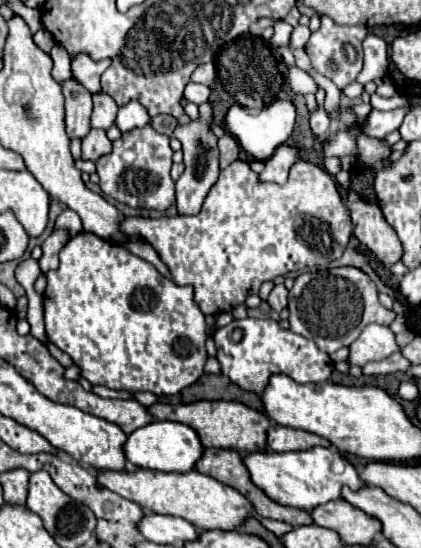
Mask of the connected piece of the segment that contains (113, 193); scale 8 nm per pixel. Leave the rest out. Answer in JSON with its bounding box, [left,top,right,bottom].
[95,125,175,211]

